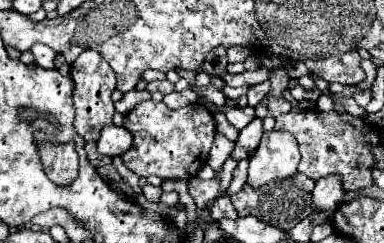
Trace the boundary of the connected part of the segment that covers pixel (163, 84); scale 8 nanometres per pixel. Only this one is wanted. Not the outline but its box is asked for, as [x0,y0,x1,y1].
[146,79,174,95]

